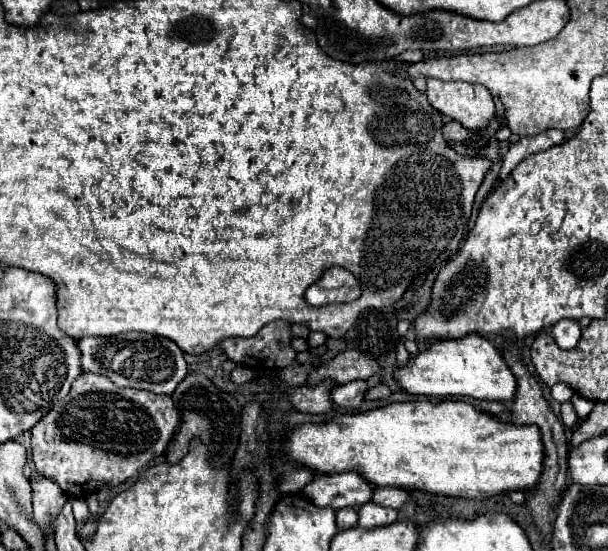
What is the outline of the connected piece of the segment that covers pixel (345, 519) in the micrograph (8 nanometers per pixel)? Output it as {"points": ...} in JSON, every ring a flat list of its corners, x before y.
{"points":[[342,508,336,512,336,526,340,530,352,528,352,526,356,526,356,522,358,522,358,514,352,508]]}

